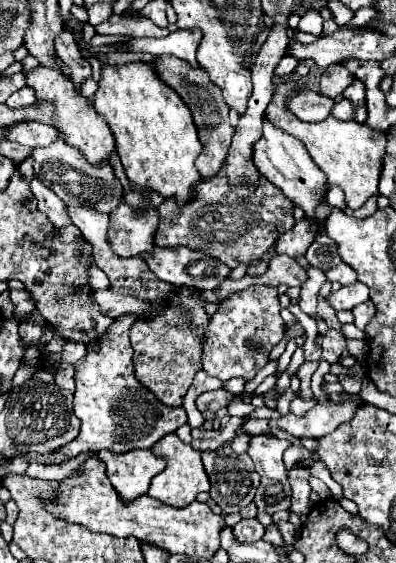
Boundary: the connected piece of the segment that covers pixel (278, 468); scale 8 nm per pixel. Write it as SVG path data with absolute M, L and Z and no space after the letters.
M253 437L251 445L249 445L249 457L255 463L255 471L261 477L269 477L269 479L287 479L289 469L283 463L283 453L285 449L291 445L291 441L287 439L279 439L279 437Z

